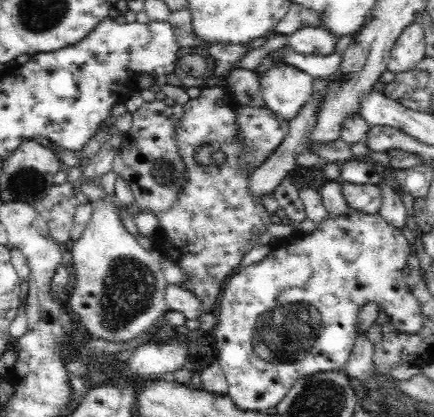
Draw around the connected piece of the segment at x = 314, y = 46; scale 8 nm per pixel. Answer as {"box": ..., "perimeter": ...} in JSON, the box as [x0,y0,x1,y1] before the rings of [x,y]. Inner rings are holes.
{"box":[285,26,338,55],"perimeter":[[[302,26],[285,35],[292,50],[302,54],[328,55],[335,52],[338,38],[322,26]]]}

